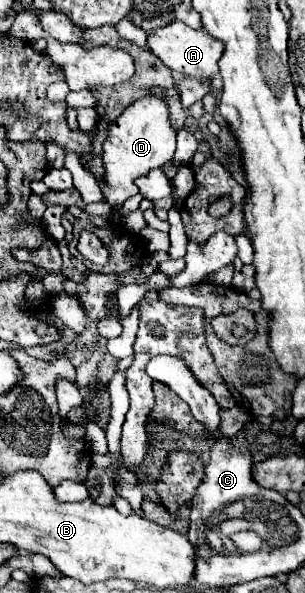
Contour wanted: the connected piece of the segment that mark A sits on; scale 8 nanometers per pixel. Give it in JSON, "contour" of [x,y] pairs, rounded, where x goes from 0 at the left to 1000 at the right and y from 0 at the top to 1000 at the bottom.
{"contour":[[[570,35],[544,46],[505,49],[498,59],[485,62],[485,76],[498,83],[498,89],[564,120],[577,120],[597,130],[643,130],[643,133],[695,133],[702,126],[715,126],[715,99],[734,89],[734,73],[721,73],[715,66],[675,59],[675,52],[643,52],[630,46],[616,46],[597,35]]]}

